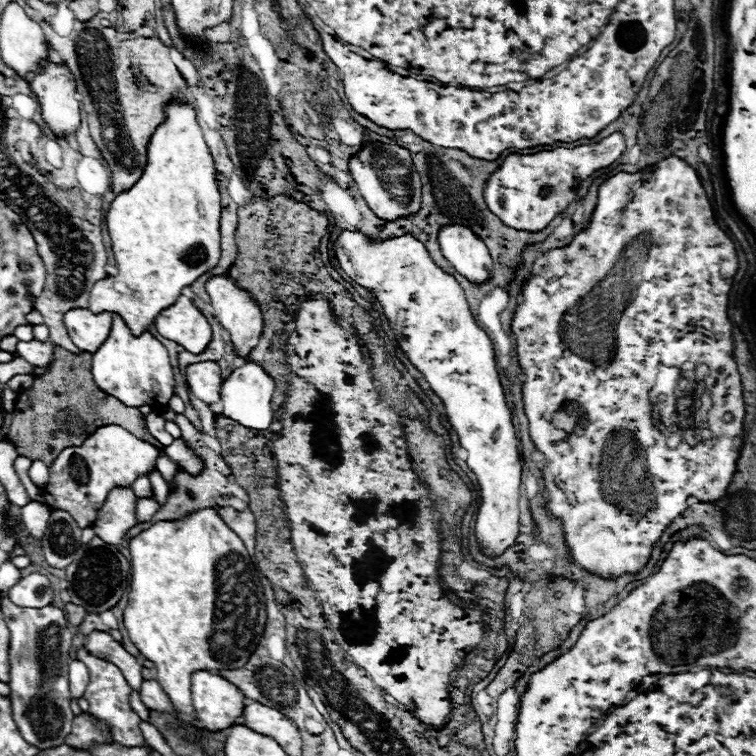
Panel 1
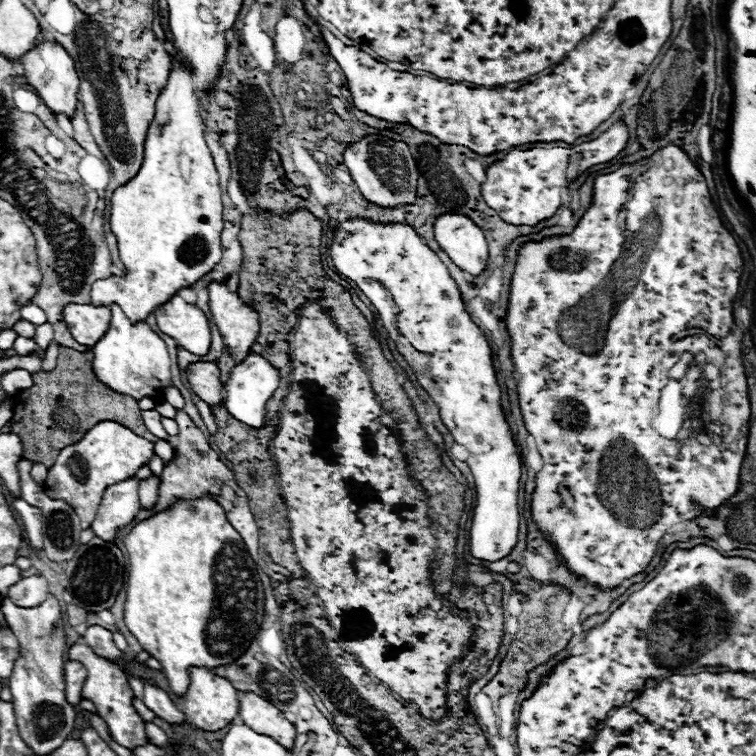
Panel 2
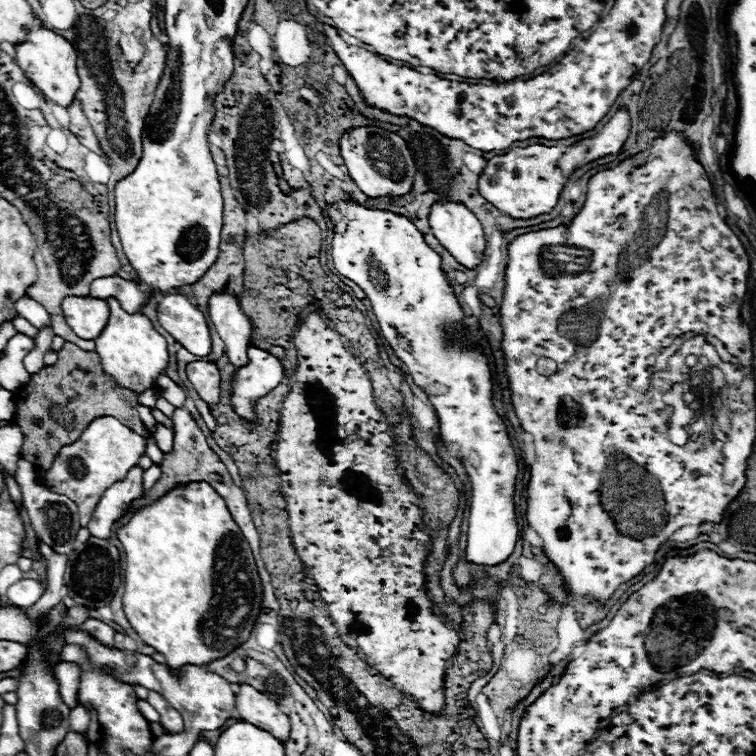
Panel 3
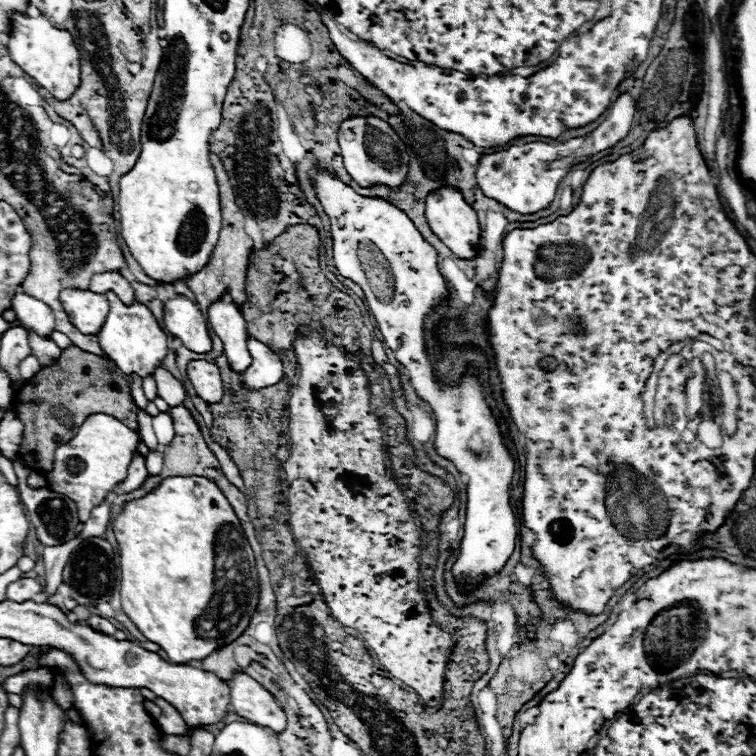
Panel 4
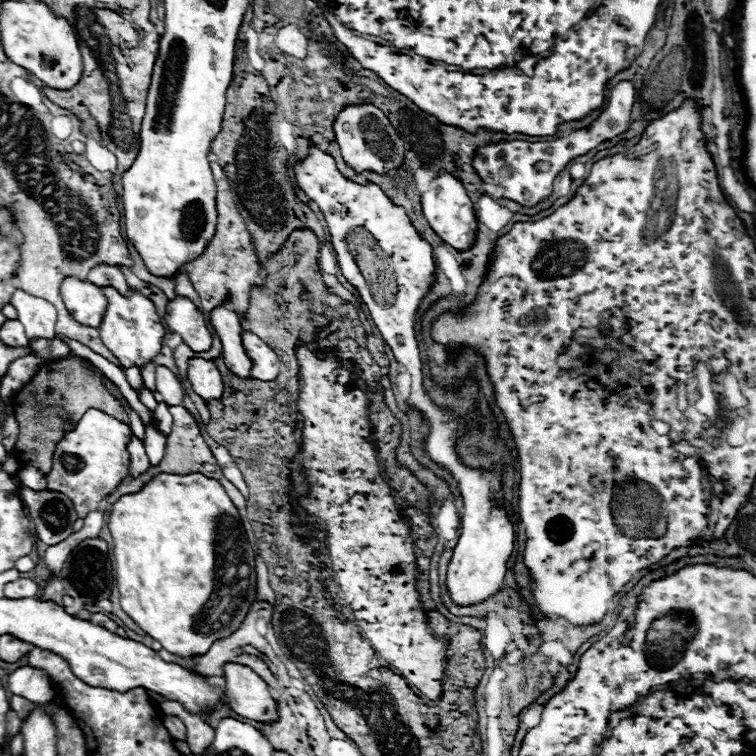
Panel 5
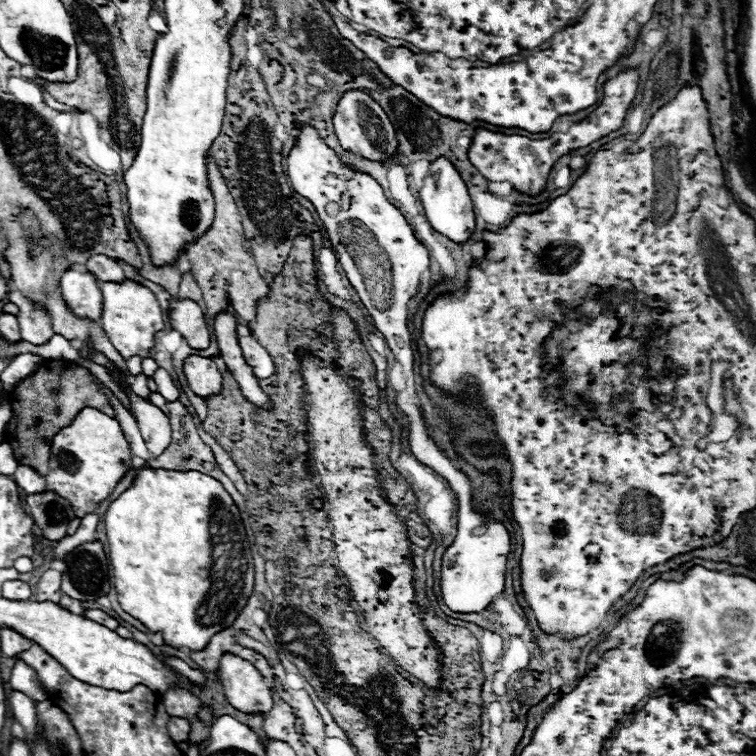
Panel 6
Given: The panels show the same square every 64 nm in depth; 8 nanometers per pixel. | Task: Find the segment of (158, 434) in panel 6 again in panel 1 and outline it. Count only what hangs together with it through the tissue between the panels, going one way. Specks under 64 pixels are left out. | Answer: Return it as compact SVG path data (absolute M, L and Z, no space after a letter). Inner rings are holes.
M154 496L150 500L140 500L136 504L136 522L150 522L156 510L158 510L158 504L156 504Z

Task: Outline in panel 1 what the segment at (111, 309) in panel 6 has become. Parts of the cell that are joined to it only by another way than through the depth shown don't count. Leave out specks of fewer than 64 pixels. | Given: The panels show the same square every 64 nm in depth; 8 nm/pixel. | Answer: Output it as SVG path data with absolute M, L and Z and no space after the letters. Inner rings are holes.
M120 316L112 318L112 330L106 338L106 344L102 344L98 352L94 352L92 376L98 388L118 398L122 404L134 408L150 406L154 412L162 412L168 406L176 388L174 370L166 348L150 332L144 332L142 336L132 336Z

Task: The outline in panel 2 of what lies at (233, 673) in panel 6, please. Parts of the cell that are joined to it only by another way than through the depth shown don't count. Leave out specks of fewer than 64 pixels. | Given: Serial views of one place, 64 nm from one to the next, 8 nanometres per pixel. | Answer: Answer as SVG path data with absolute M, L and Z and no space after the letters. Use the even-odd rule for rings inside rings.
M244 692L244 694L240 694L240 712L238 714L246 726L254 728L254 732L272 736L286 750L294 748L296 728L270 702L262 700L260 696L256 696L252 692Z

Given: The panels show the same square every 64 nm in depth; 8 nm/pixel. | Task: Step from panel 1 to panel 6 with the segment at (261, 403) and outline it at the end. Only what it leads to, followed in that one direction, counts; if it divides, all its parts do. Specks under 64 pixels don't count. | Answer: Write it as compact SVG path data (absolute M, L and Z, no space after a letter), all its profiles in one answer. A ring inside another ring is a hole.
M238 324L238 342L246 356L246 362L252 366L252 372L256 378L270 378L274 374L274 362L272 356L260 346L260 342L252 336L246 324Z

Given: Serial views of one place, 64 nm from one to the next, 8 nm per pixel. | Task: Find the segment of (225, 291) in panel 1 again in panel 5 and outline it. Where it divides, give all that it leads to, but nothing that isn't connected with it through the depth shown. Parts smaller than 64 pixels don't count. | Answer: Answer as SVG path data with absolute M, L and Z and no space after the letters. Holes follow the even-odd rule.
M220 304L210 312L210 324L222 340L222 358L226 366L240 378L250 376L252 360L242 346L242 316L228 306Z

